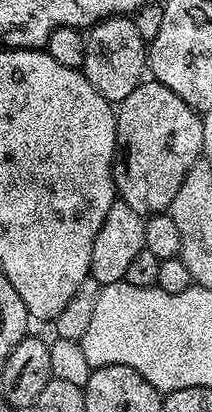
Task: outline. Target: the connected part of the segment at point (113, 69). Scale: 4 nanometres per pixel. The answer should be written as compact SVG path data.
M119 16L105 18L89 27L84 48L82 75L112 104L121 104L125 98L132 96L136 88L148 74L148 44L136 29L133 17Z

